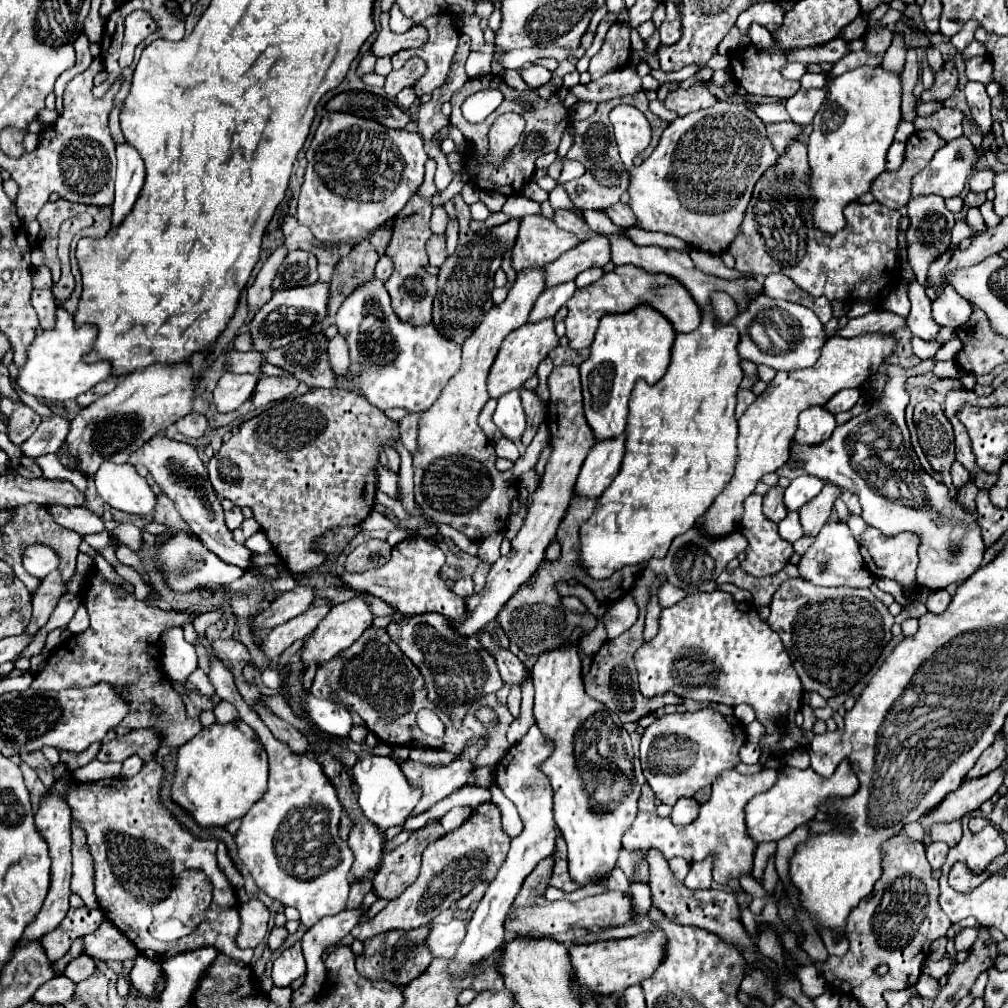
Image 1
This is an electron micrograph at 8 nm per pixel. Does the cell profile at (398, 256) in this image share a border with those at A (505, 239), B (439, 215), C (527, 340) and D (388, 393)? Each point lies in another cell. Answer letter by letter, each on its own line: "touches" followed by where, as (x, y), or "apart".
A: touches (433, 299)
B: touches (429, 220)
C: apart
D: touches (395, 313)

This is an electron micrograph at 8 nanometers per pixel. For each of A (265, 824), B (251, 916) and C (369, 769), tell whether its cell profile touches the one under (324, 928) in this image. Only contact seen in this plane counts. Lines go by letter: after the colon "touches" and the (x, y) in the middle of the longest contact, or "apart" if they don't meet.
A: touches (326, 916)
B: apart
C: apart

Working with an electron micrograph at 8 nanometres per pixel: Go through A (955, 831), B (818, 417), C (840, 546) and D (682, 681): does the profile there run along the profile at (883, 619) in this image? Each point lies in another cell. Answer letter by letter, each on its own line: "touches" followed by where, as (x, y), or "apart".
A: apart
B: apart
C: touches (832, 586)
D: touches (788, 652)

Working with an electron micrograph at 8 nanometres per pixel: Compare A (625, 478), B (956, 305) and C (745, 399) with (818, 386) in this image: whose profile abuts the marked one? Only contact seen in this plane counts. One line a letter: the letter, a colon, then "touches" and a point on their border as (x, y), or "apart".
A: touches (731, 476)
B: apart
C: touches (747, 407)

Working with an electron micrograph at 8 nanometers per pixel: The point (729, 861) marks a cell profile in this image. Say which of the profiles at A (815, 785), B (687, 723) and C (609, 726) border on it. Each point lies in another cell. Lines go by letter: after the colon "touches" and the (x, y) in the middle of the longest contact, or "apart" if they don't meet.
A: touches (747, 803)
B: touches (719, 774)
C: touches (627, 828)

